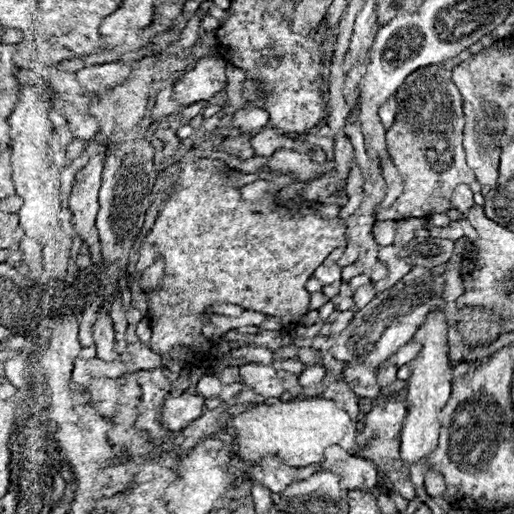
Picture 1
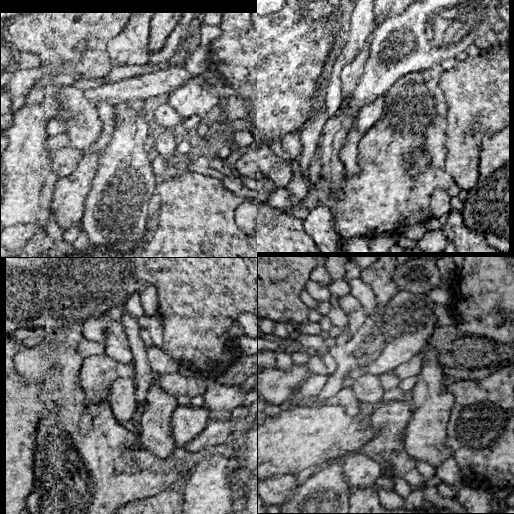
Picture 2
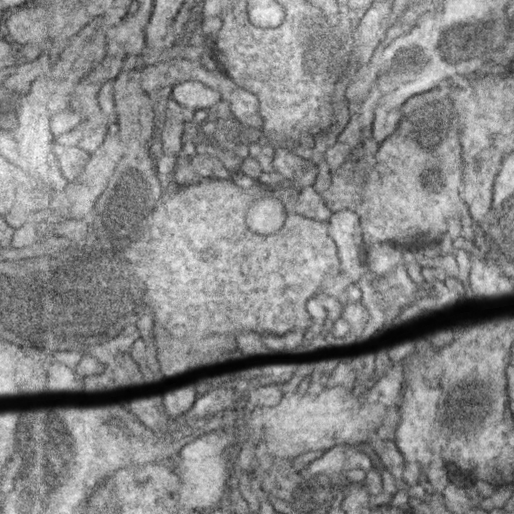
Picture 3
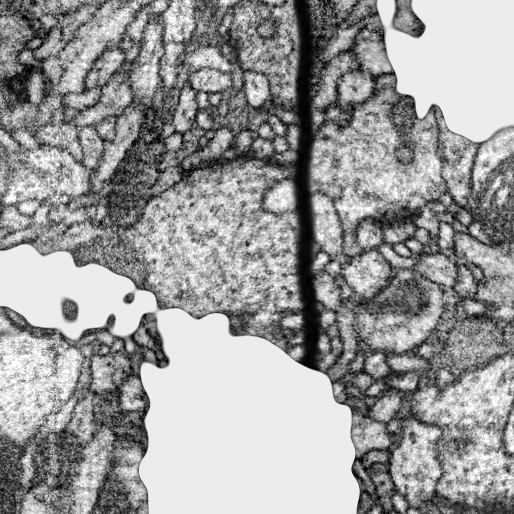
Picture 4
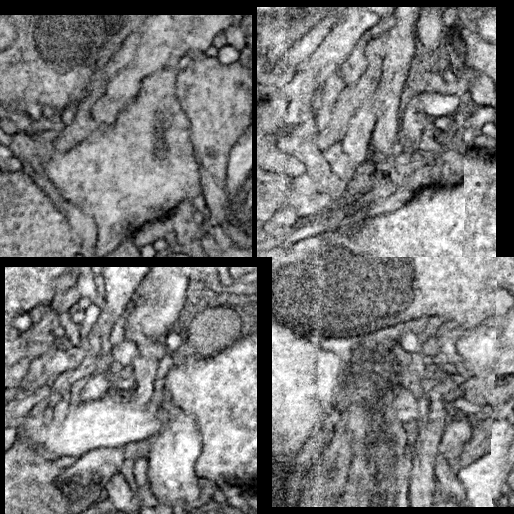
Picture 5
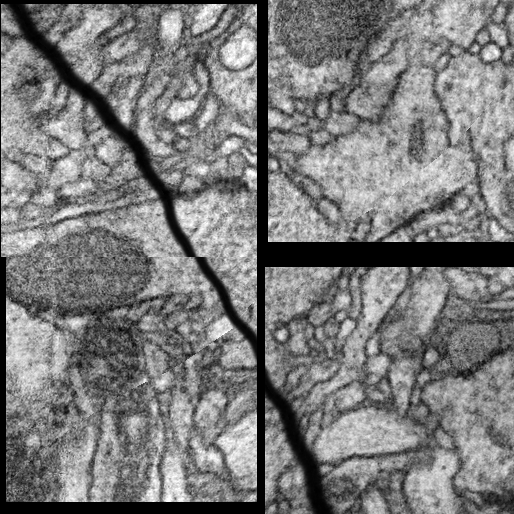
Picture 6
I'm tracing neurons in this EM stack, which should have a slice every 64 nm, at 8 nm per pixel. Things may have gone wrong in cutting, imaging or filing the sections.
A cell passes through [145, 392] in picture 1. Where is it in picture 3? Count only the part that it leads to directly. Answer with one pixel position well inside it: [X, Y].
[147, 405]

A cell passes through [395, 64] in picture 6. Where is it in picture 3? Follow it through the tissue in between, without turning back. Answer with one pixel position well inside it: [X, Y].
[387, 119]

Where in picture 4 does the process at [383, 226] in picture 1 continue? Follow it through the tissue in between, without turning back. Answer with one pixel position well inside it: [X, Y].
[370, 236]

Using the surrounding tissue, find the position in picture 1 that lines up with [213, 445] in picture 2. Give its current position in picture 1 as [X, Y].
[213, 431]

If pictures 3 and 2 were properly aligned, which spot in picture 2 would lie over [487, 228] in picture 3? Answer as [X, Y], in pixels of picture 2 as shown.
[476, 200]

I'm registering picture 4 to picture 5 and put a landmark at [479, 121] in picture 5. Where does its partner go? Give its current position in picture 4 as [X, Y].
[255, 124]

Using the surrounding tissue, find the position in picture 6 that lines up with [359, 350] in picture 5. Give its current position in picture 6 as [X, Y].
[95, 329]

